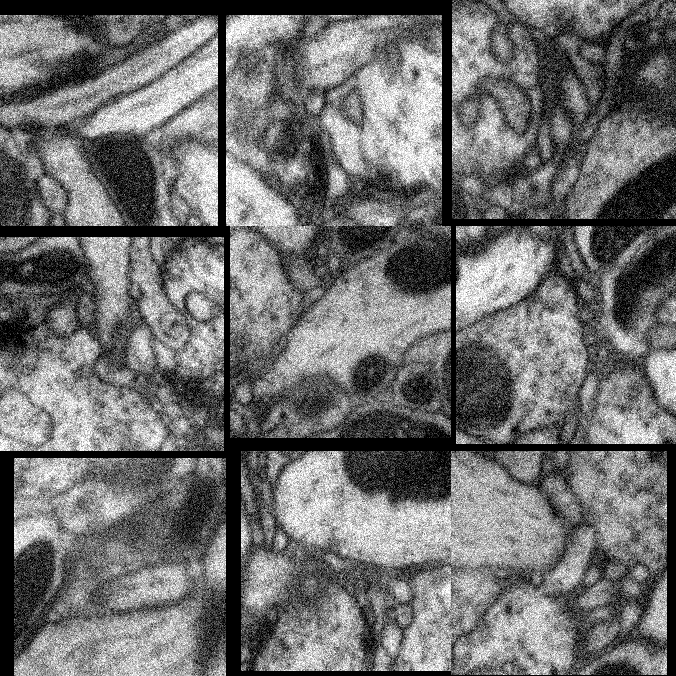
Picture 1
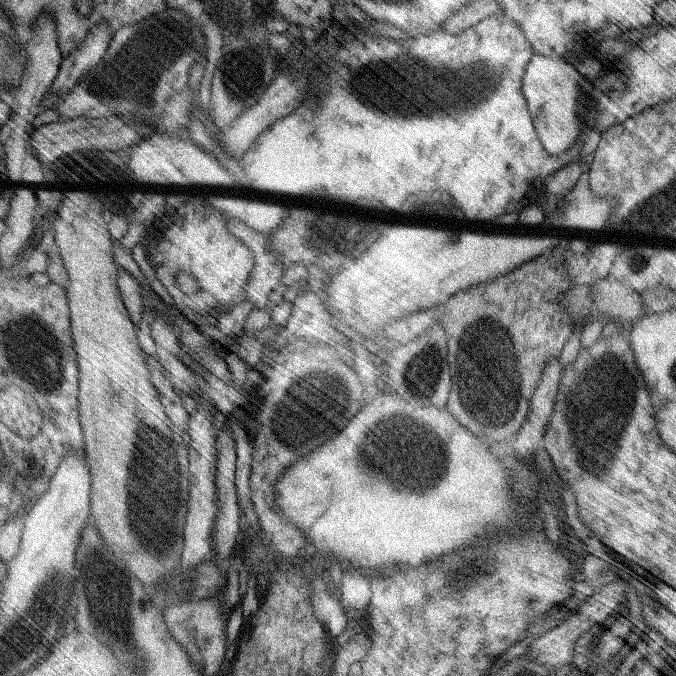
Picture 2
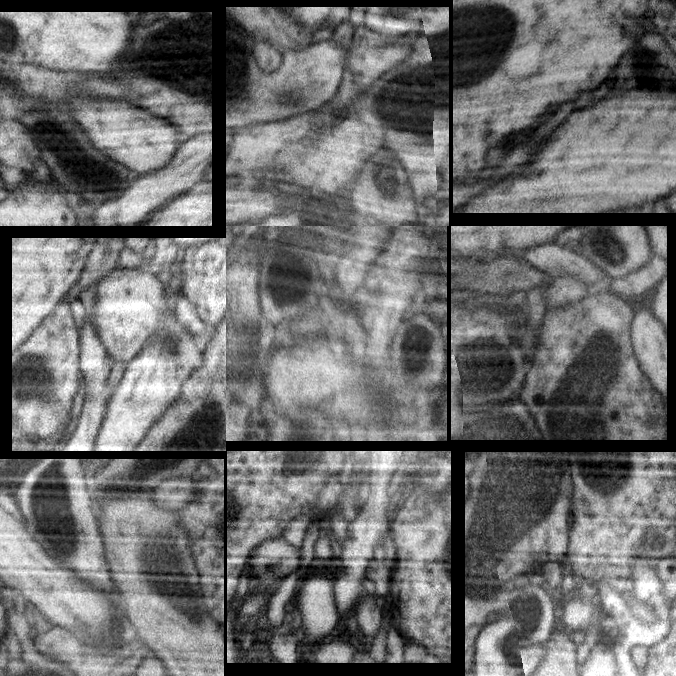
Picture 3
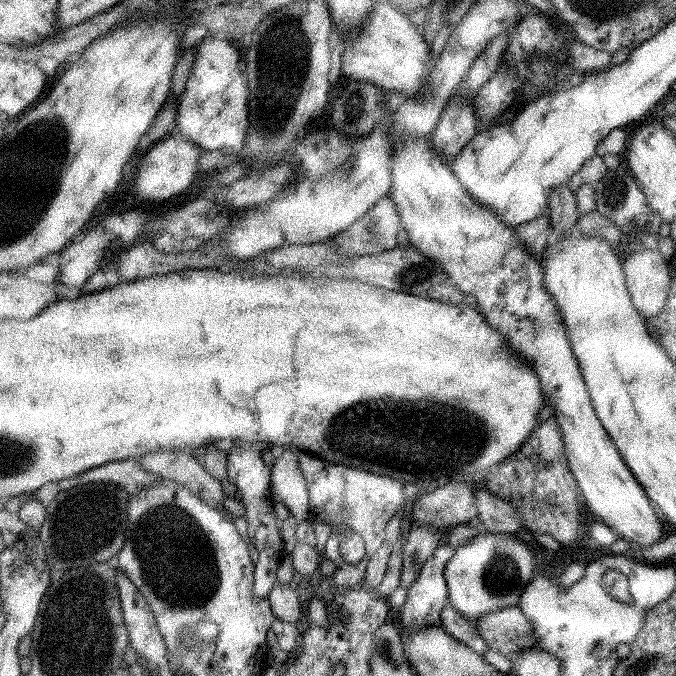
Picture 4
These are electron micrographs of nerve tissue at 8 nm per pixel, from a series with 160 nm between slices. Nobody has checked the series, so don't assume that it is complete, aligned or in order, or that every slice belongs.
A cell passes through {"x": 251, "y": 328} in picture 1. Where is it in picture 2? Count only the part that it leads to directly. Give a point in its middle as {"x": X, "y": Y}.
{"x": 195, "y": 242}

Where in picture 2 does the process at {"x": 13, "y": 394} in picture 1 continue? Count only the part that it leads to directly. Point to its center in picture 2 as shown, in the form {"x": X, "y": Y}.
{"x": 22, "y": 413}

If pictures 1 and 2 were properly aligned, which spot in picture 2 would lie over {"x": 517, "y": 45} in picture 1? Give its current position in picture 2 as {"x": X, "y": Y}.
{"x": 525, "y": 79}

